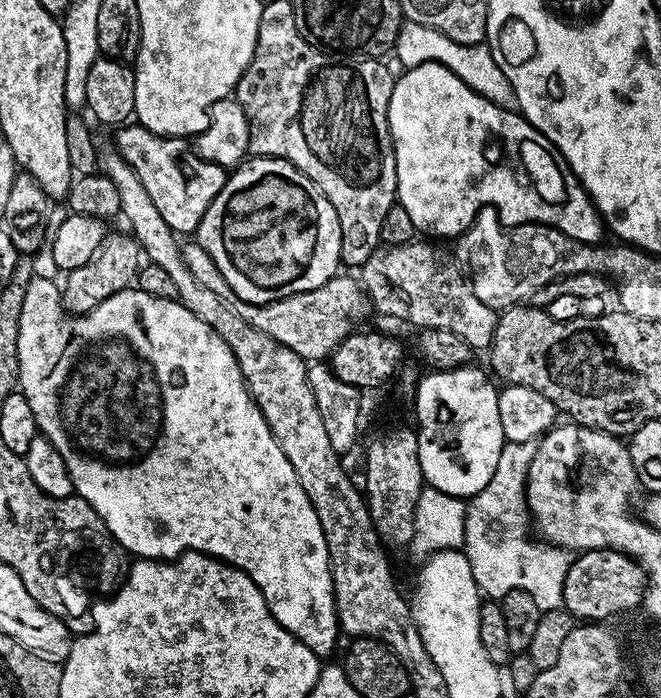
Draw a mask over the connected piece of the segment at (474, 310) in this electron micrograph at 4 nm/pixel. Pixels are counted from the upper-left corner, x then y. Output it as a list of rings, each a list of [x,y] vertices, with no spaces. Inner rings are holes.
[[[420,243],[399,244],[393,248],[381,246],[359,269],[359,282],[368,293],[373,309],[396,320],[409,320],[420,330],[441,328],[458,334],[475,350],[491,348],[497,309],[486,306],[486,302],[474,294],[461,265],[449,253],[448,257],[442,249]]]

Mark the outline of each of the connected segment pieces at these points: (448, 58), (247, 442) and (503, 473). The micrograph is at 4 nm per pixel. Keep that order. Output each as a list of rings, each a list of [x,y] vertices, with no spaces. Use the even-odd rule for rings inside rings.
[[[406,22],[400,27],[400,33],[396,39],[394,57],[400,63],[401,69],[422,66],[422,62],[438,62],[446,66],[466,86],[470,86],[480,96],[486,97],[490,102],[494,102],[500,108],[516,108],[516,95],[502,70],[498,70],[498,62],[494,62],[492,51],[489,50],[487,43],[483,44],[459,44],[446,34],[438,34],[438,30],[430,30],[430,26],[413,24]]]
[[[36,274],[29,282],[18,328],[18,388],[23,392],[26,402],[30,402],[30,410],[34,410],[34,422],[39,435],[53,444],[54,450],[62,456],[68,467],[73,493],[82,497],[100,515],[116,543],[125,553],[133,552],[133,557],[141,560],[175,560],[184,552],[205,552],[216,560],[242,569],[266,598],[268,609],[277,622],[306,646],[310,646],[316,656],[327,658],[336,644],[338,625],[332,589],[332,563],[328,560],[322,522],[318,522],[318,514],[314,514],[314,506],[310,506],[310,498],[306,498],[306,490],[302,490],[302,482],[298,482],[298,474],[294,474],[290,458],[282,454],[282,446],[278,446],[266,418],[262,418],[248,387],[244,385],[240,367],[230,346],[226,346],[226,342],[222,342],[219,334],[210,330],[202,318],[190,314],[190,310],[186,310],[179,300],[154,298],[138,286],[124,288],[118,294],[98,302],[94,310],[75,318],[65,318],[59,311],[52,312],[52,295],[55,292],[57,295],[58,284],[47,280],[42,274]]]
[[[532,442],[505,443],[502,454],[498,454],[498,466],[494,466],[494,478],[467,501],[462,551],[470,562],[474,582],[489,601],[498,602],[510,590],[526,590],[541,612],[549,612],[564,603],[564,583],[574,556],[567,548],[557,548],[530,535],[528,496],[524,491],[536,449]]]

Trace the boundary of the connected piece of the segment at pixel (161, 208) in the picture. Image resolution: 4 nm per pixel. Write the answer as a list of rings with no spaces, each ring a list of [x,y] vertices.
[[[129,122],[117,127],[115,151],[138,174],[138,182],[150,194],[150,202],[162,214],[162,222],[177,234],[195,233],[202,222],[202,214],[218,198],[226,179],[226,170],[214,162],[198,158],[195,147],[179,136],[159,136],[146,130],[138,122]]]

